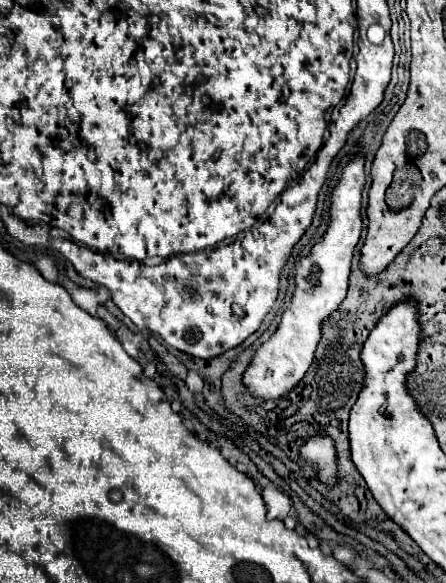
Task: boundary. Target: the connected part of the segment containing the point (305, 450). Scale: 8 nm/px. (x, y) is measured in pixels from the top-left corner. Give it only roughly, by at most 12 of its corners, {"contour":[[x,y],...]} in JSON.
{"contour":[[312,436],[300,446],[312,460],[318,482],[338,482],[338,454],[332,436]]}

